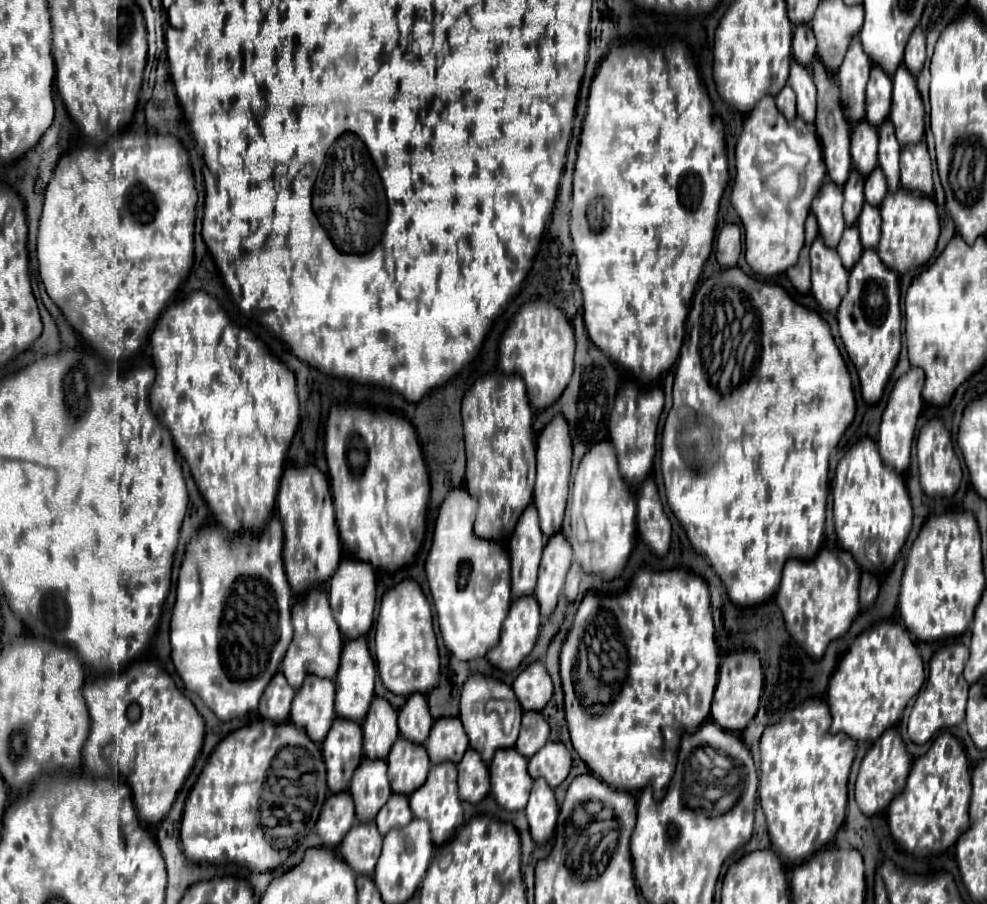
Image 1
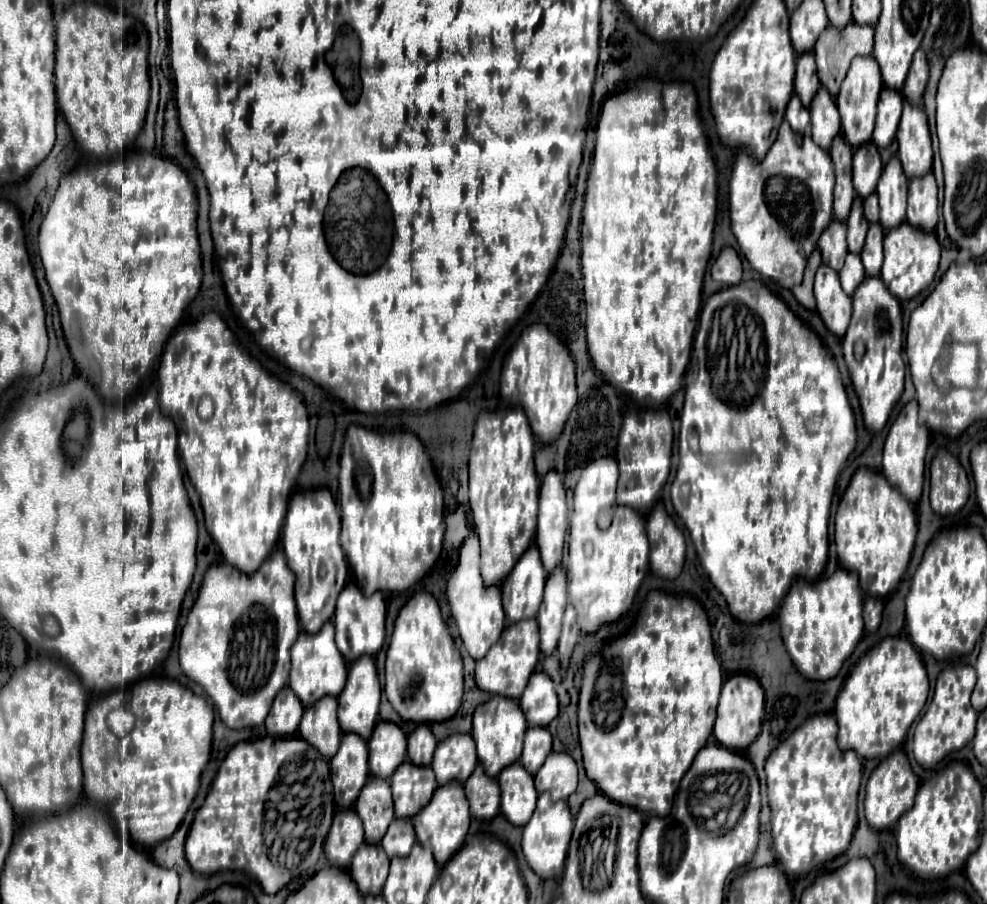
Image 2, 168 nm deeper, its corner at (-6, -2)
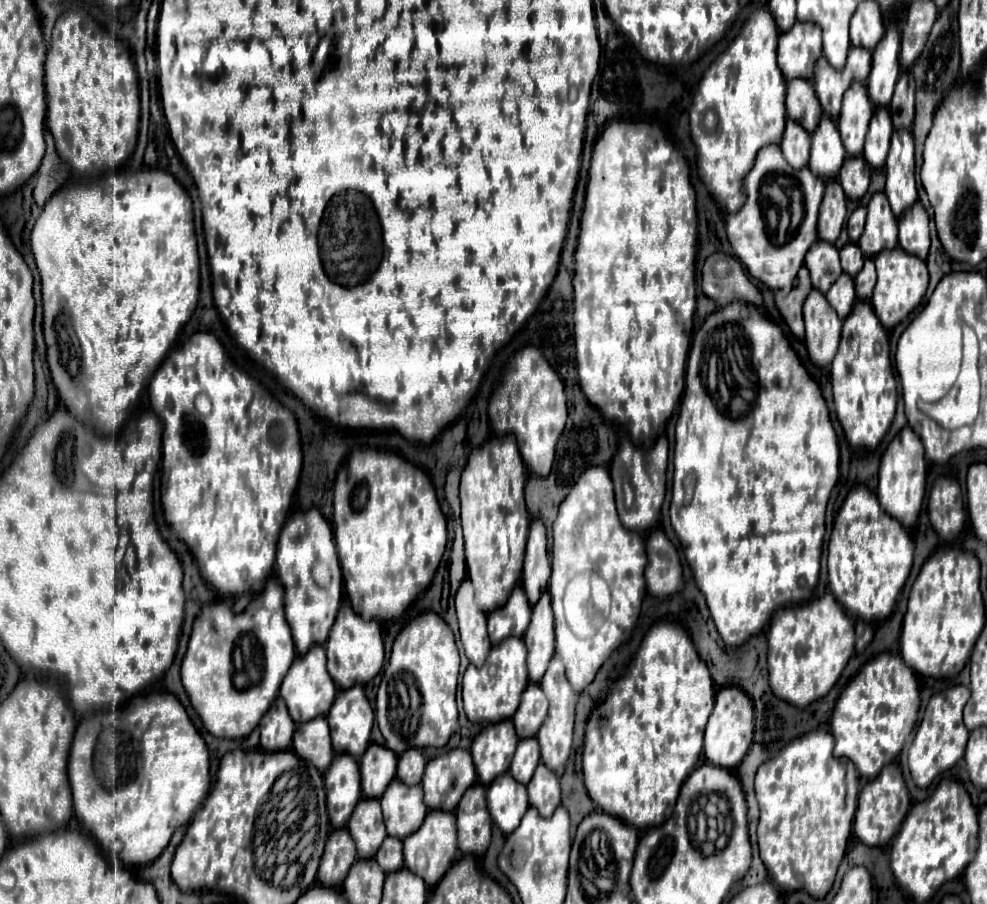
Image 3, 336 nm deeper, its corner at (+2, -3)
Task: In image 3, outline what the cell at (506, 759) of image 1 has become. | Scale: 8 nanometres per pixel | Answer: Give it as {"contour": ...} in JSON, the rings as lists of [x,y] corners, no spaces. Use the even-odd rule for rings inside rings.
{"contour":[[[508,772],[498,776],[488,788],[488,812],[492,812],[492,822],[504,832],[512,834],[528,810],[526,786],[518,784]]]}

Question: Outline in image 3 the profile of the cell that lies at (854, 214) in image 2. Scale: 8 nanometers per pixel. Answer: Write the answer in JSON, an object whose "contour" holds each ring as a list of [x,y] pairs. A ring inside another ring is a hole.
{"contour":[[[848,242],[842,250],[840,250],[840,260],[842,260],[842,270],[848,274],[848,276],[856,276],[856,272],[860,272],[860,268],[864,266],[864,254],[862,250]]]}

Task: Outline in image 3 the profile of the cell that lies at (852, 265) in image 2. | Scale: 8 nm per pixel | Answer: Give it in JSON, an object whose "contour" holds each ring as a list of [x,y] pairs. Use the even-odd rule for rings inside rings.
{"contour":[[[842,274],[838,282],[826,292],[826,300],[828,304],[832,304],[832,310],[840,316],[840,320],[844,320],[844,316],[848,316],[848,312],[852,310],[852,304],[856,302],[854,280],[848,274]]]}

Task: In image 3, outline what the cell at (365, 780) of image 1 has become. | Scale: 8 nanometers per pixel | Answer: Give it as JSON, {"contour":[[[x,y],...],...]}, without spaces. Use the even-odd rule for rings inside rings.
{"contour":[[[362,798],[348,820],[348,832],[356,842],[358,858],[370,860],[376,856],[382,840],[386,838],[386,826],[378,800]]]}

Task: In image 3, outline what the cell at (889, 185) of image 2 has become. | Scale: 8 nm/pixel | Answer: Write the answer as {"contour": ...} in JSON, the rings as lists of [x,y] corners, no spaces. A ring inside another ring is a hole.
{"contour":[[[874,194],[868,204],[866,228],[860,238],[860,250],[866,256],[876,256],[884,248],[898,246],[898,220],[894,218],[886,194]]]}

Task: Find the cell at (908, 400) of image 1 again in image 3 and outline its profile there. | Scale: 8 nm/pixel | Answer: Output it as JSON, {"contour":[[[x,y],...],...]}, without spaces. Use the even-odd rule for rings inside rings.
{"contour":[[[904,428],[886,448],[880,464],[880,484],[878,484],[878,500],[884,512],[892,516],[894,520],[900,520],[904,528],[914,528],[918,522],[918,514],[924,502],[924,490],[926,490],[926,460],[924,460],[924,446],[920,444],[920,438],[912,432],[912,428]]]}

